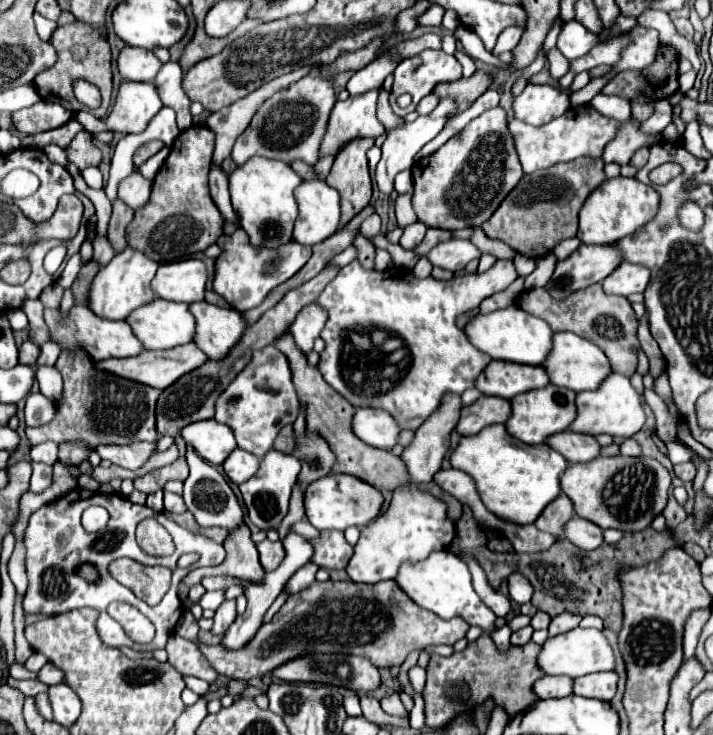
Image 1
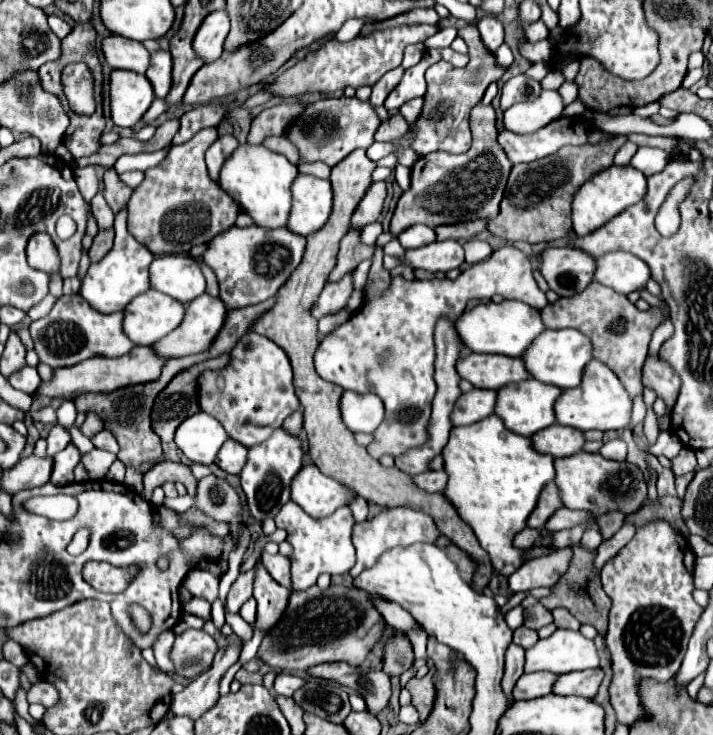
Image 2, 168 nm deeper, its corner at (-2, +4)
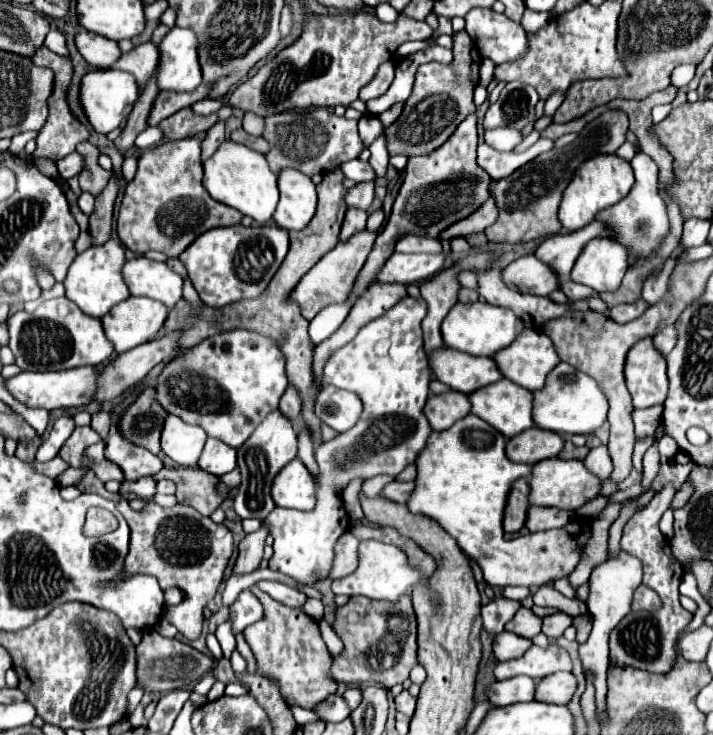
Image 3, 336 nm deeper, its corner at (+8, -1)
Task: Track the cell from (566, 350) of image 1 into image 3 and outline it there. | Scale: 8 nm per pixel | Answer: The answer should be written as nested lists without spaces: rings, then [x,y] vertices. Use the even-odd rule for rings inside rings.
[[[524,329],[514,345],[494,355],[504,377],[524,389],[538,391],[544,387],[548,373],[562,361],[548,335],[536,329]]]

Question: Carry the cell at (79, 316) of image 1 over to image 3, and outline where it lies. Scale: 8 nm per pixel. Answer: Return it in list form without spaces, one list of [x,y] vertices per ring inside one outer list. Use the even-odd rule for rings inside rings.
[[[70,299],[44,301],[32,315],[18,311],[8,319],[10,343],[16,365],[22,371],[60,371],[80,365],[102,365],[114,357],[114,345],[106,339],[100,319],[82,313]]]

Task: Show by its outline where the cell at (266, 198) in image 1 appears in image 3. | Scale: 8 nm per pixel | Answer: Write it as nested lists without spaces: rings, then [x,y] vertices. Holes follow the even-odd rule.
[[[224,141],[218,151],[204,163],[204,187],[216,201],[238,209],[256,223],[268,223],[278,205],[276,173],[272,173],[266,155],[234,141]]]

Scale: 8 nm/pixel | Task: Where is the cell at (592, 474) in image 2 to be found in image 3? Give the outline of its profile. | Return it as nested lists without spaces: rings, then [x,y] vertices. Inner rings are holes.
[[[544,459],[532,467],[532,477],[530,477],[530,505],[540,505],[540,507],[558,507],[564,511],[578,511],[584,507],[588,501],[596,499],[602,491],[602,481],[586,469],[582,461],[574,459]]]

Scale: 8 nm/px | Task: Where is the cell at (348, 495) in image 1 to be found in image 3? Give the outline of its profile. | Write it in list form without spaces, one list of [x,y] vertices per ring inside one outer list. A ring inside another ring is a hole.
[[[292,459],[274,479],[272,497],[278,507],[312,511],[316,503],[314,477],[300,459]]]

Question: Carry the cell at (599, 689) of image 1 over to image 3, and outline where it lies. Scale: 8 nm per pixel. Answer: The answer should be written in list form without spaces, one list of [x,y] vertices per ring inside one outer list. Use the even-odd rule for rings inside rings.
[[[554,673],[536,683],[536,699],[542,703],[568,705],[576,691],[576,677],[572,673]]]

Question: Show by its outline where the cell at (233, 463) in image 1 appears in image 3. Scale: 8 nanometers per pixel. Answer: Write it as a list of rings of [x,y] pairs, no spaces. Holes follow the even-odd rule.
[[[208,439],[200,455],[198,467],[220,477],[236,467],[236,451],[222,443],[220,439]]]

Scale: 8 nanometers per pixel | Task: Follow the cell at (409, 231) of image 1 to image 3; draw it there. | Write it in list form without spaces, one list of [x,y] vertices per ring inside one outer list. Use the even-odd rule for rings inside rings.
[[[404,235],[396,247],[396,251],[400,253],[440,253],[442,251],[442,245],[438,239],[432,239],[432,237],[420,237],[420,235]]]

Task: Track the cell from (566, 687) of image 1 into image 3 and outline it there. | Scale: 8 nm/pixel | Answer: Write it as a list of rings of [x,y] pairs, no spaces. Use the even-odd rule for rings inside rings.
[[[514,677],[506,681],[496,681],[486,689],[488,701],[494,707],[506,707],[522,701],[532,701],[536,691],[536,681],[530,677]]]

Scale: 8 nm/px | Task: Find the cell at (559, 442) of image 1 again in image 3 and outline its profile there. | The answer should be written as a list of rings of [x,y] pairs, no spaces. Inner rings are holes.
[[[532,427],[530,431],[522,431],[522,435],[516,435],[508,441],[506,455],[508,455],[508,459],[512,459],[516,463],[534,465],[542,459],[558,457],[562,447],[564,447],[562,435],[540,429],[540,427]]]

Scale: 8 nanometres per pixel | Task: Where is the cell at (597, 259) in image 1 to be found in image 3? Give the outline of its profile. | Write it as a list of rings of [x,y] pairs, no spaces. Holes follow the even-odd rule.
[[[524,255],[504,269],[504,281],[522,293],[550,295],[560,289],[558,273],[536,255]]]

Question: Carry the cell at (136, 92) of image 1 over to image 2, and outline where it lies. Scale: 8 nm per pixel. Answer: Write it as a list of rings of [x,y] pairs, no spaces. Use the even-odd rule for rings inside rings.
[[[132,70],[110,72],[110,116],[120,128],[134,128],[150,108],[154,90],[144,74]]]

